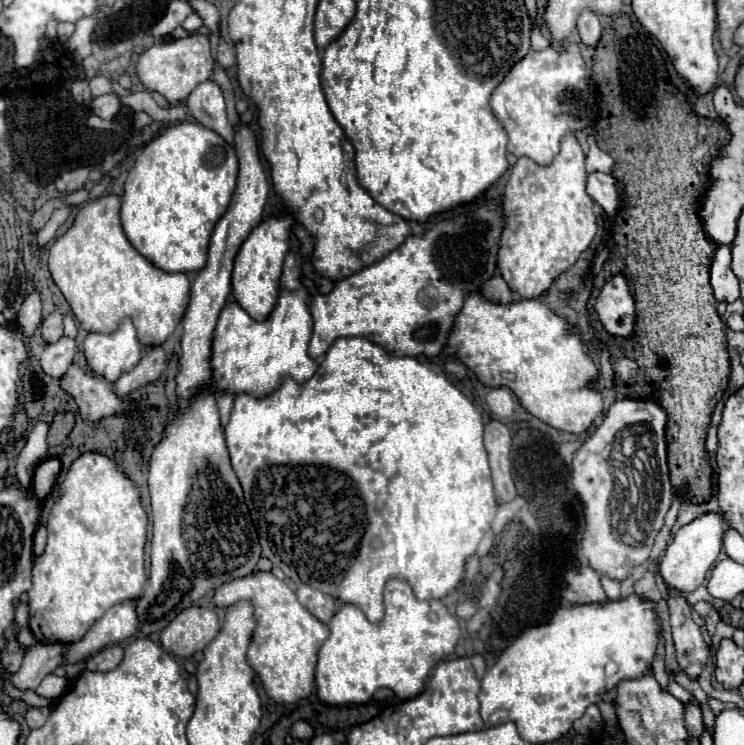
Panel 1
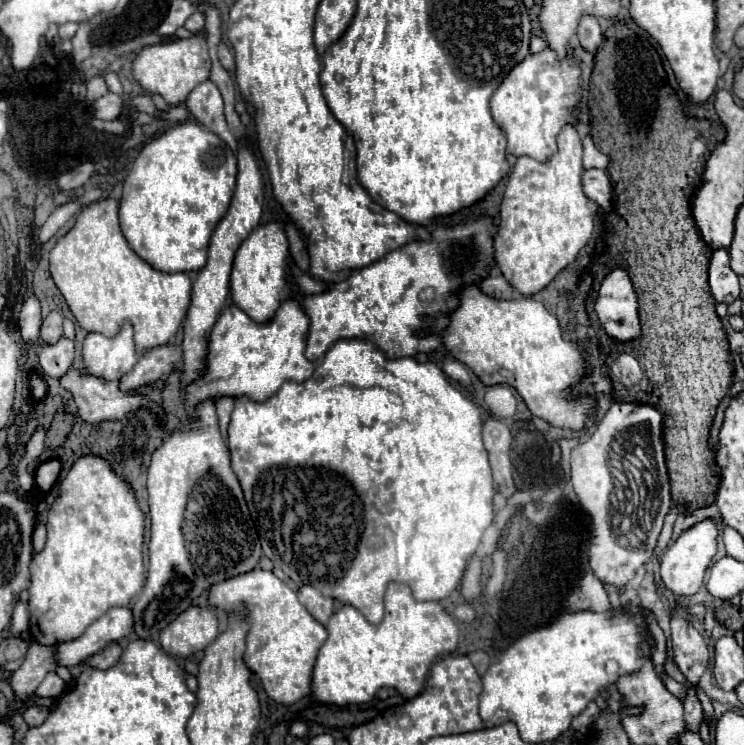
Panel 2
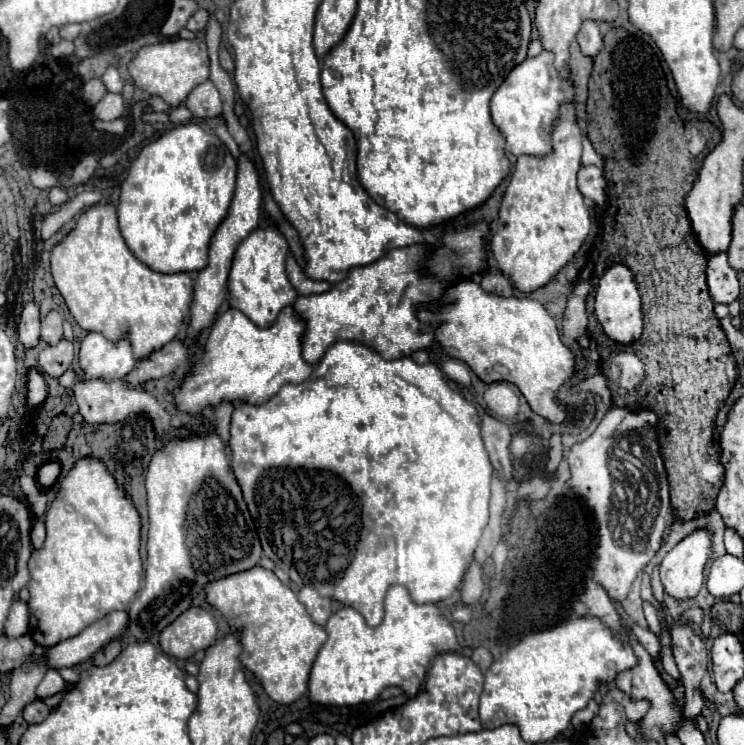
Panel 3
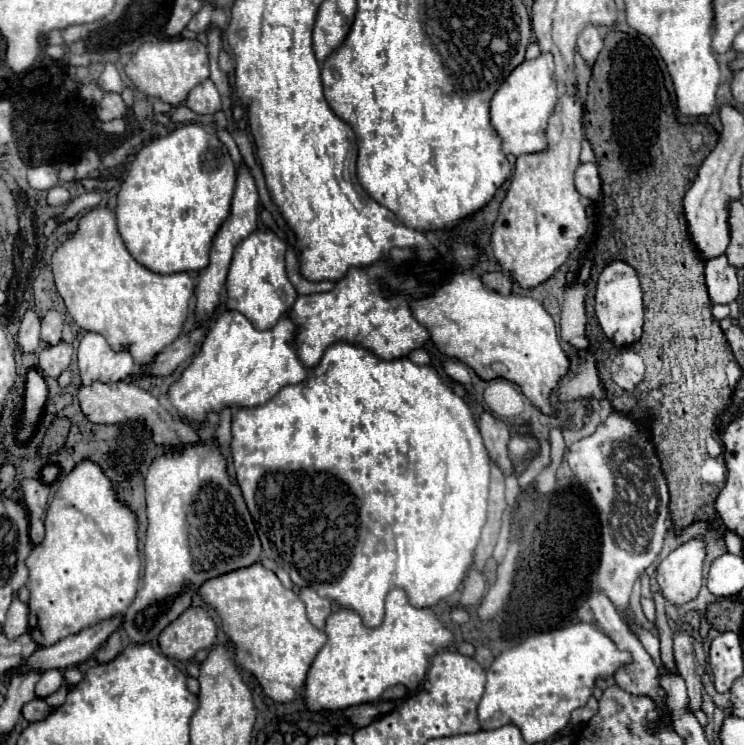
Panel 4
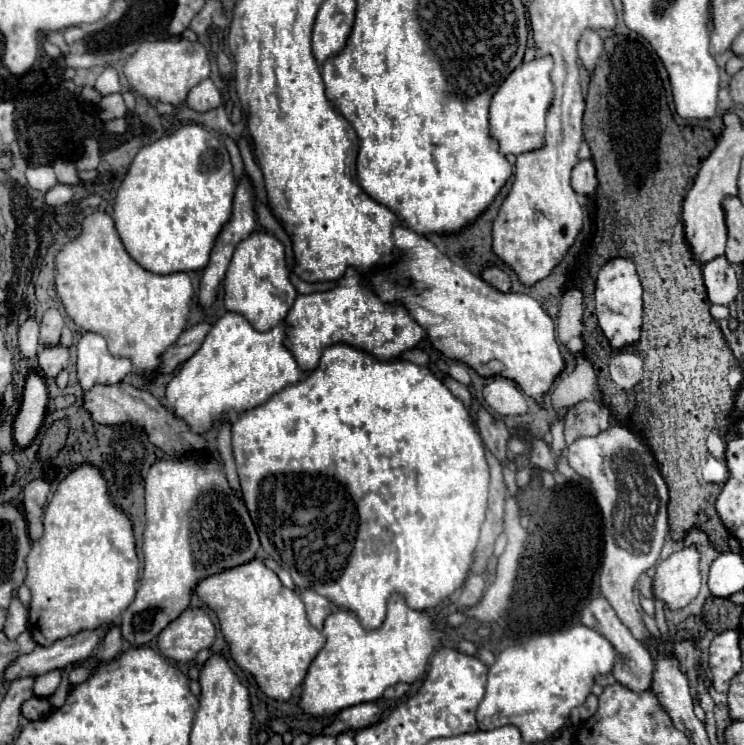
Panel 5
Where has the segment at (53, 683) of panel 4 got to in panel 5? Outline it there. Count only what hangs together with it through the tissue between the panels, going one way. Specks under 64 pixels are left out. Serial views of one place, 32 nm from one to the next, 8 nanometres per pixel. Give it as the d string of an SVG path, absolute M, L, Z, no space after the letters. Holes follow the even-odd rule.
M52 670L52 672L44 674L44 676L36 676L34 688L32 688L34 696L38 696L38 698L48 698L48 696L52 696L52 694L56 692L56 688L60 686L60 680L62 680L60 670Z

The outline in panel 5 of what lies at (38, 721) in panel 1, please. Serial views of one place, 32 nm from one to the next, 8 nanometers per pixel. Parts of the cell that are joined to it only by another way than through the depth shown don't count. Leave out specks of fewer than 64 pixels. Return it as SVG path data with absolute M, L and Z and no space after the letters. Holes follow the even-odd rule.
M32 696L30 700L26 700L22 704L22 716L28 720L42 720L44 716L48 716L52 710L50 702L46 698L36 698Z

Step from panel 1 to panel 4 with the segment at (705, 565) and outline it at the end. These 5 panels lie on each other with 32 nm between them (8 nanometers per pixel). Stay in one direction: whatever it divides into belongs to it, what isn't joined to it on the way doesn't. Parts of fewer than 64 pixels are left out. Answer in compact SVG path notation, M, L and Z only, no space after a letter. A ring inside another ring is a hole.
M694 538L676 548L656 568L656 578L662 596L674 606L682 606L694 600L702 586L702 560L704 542Z

